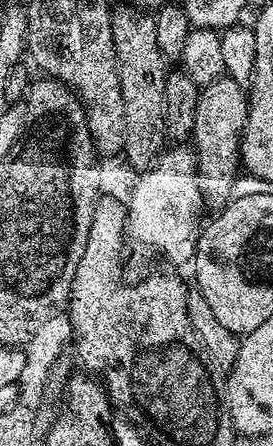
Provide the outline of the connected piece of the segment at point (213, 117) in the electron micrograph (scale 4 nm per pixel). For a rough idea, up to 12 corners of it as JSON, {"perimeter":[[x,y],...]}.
{"perimeter":[[229,77],[202,87],[193,149],[199,187],[227,205],[241,174],[248,91]]}

